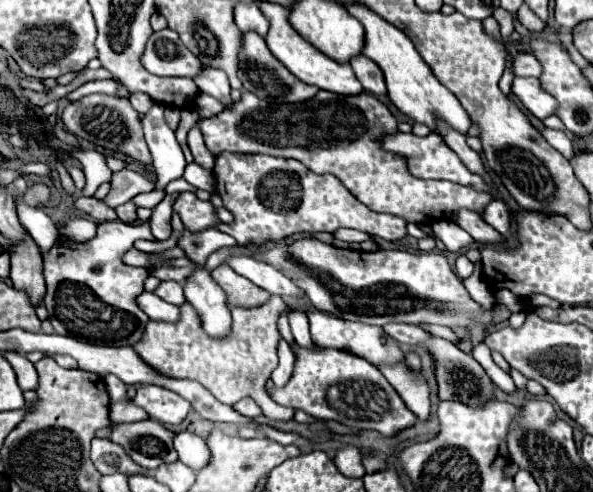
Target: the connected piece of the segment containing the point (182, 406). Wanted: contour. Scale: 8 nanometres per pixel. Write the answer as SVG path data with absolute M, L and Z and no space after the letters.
M147 384L141 386L137 390L137 396L133 400L137 406L141 406L149 418L169 426L169 424L181 424L187 416L187 412L191 410L191 404L181 398L179 394L163 388L163 386L155 386L155 384Z

